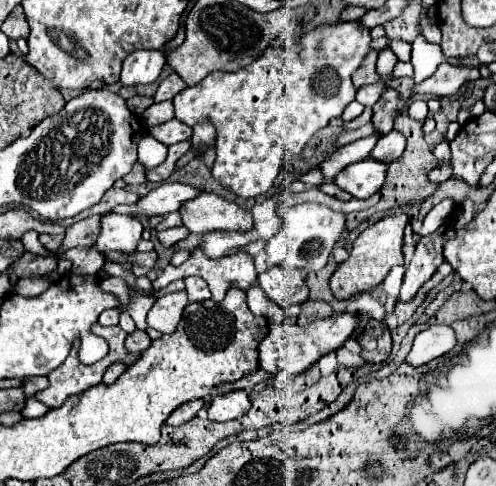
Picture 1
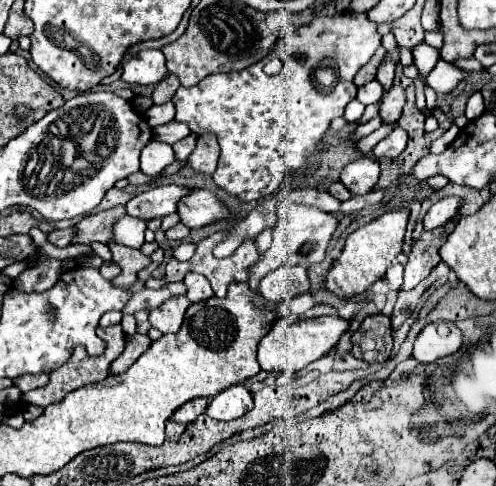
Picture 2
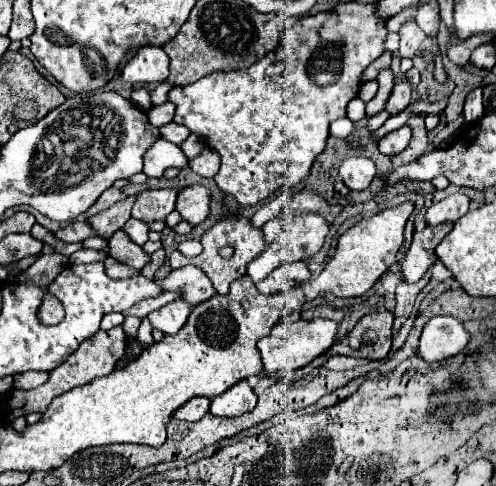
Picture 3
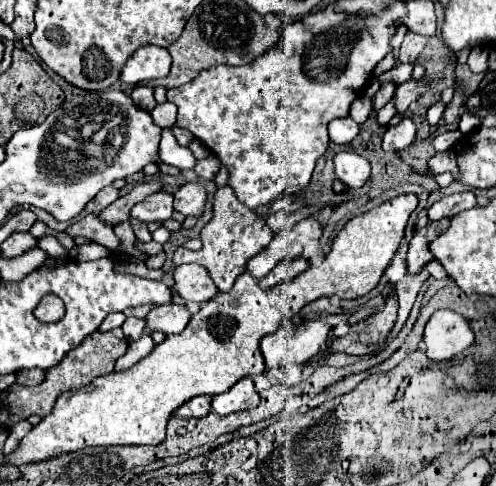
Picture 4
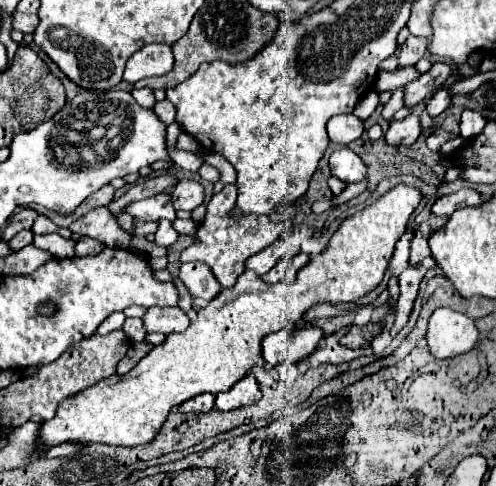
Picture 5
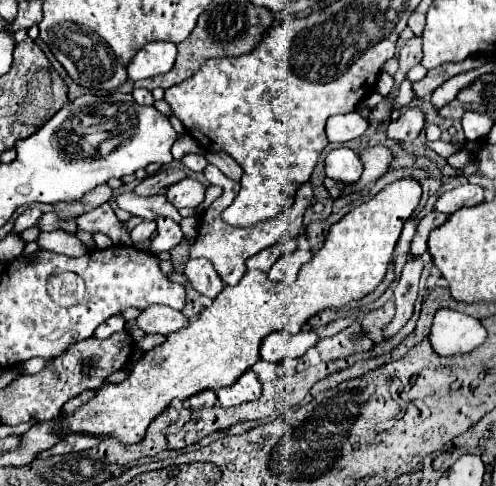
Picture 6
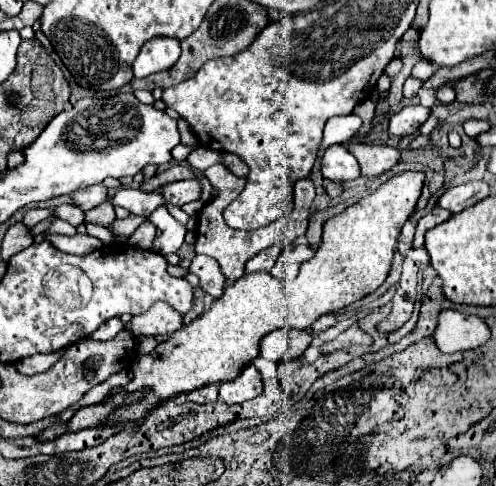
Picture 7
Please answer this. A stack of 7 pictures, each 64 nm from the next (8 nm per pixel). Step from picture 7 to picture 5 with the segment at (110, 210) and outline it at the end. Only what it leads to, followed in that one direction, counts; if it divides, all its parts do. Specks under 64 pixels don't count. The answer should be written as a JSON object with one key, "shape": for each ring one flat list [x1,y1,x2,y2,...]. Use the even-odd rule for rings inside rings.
{"shape":[[96,208,88,212,84,218,70,224,70,230,80,236,90,236,100,240,108,248,124,248,130,246,130,236,118,226,116,218,108,212,108,208]]}

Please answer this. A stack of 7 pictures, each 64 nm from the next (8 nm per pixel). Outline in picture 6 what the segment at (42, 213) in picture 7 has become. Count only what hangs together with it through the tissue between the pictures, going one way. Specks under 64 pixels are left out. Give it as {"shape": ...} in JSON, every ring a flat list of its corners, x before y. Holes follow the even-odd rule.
{"shape":[[26,208,26,210,16,218,12,232,14,232,14,234,20,234,22,230,26,230,26,228,30,228,30,226,36,226,40,216,42,216,42,212,40,212,38,208]]}

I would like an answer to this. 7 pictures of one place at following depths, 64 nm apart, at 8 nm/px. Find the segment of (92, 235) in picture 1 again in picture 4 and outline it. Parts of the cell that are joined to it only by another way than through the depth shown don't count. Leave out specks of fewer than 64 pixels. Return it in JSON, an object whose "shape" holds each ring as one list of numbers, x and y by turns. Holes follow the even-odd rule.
{"shape":[[142,182,138,184,132,192,128,192,126,196,118,198,116,202,112,202,108,208,104,208,98,218,104,220,104,224,120,224,120,222,128,222,130,220,130,210,134,204,138,204,140,200,144,200,144,196,148,196,150,192,158,192,162,190,162,186,158,182]]}

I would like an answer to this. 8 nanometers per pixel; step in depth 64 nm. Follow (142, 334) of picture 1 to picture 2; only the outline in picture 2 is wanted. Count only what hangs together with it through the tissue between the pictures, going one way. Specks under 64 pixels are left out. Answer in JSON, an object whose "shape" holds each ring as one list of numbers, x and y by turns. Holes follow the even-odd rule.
{"shape":[[134,334,126,338,126,350,122,352,122,356,110,364,110,374,122,374,146,348,150,346,150,338,142,336,142,334]]}

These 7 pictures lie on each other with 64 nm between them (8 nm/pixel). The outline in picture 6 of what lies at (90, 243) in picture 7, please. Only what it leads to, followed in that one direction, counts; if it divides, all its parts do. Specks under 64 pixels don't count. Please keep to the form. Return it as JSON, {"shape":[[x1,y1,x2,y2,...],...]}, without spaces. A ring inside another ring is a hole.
{"shape":[[60,230,44,232,44,234,38,236,36,242,38,242,38,246,42,250,56,252,56,254,64,254,64,256,74,256,74,258,88,252,84,248,84,244,74,234,66,234,66,232,60,232]]}

